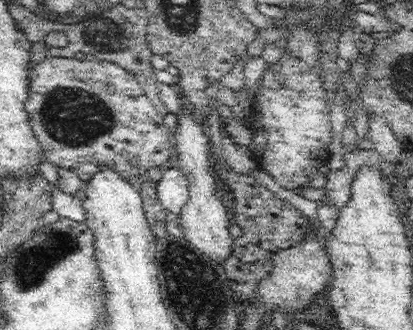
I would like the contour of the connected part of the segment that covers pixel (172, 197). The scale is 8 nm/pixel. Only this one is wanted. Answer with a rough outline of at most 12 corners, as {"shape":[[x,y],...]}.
{"shape":[[182,168],[164,169],[155,188],[174,215],[188,203]]}

